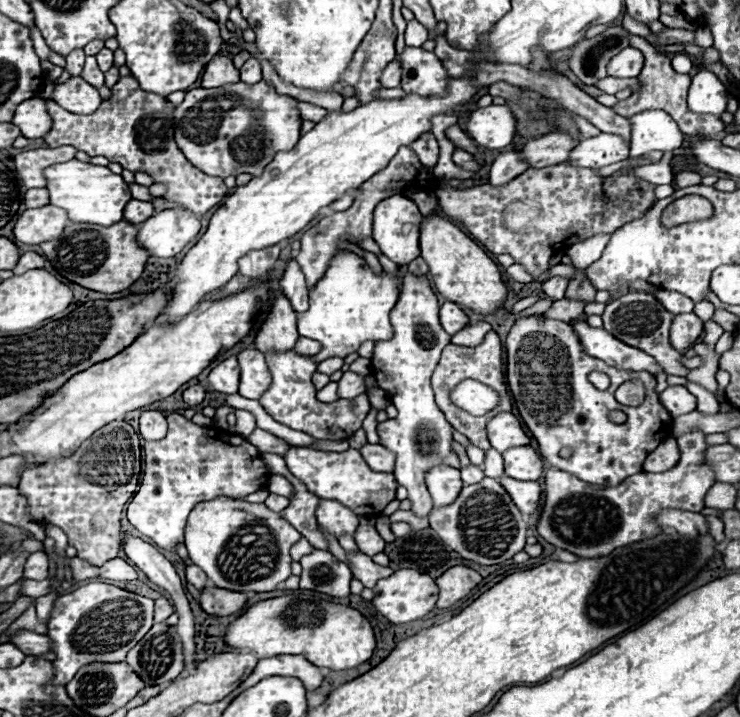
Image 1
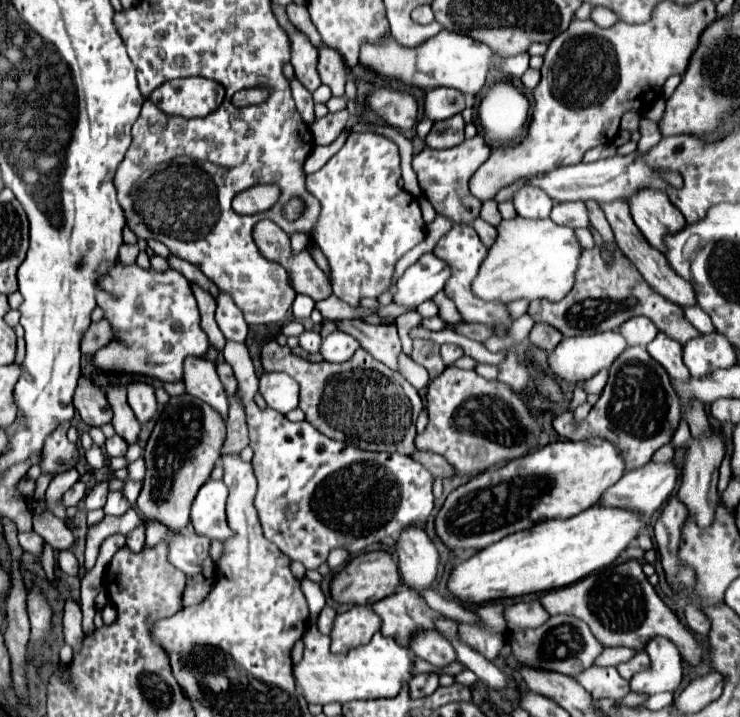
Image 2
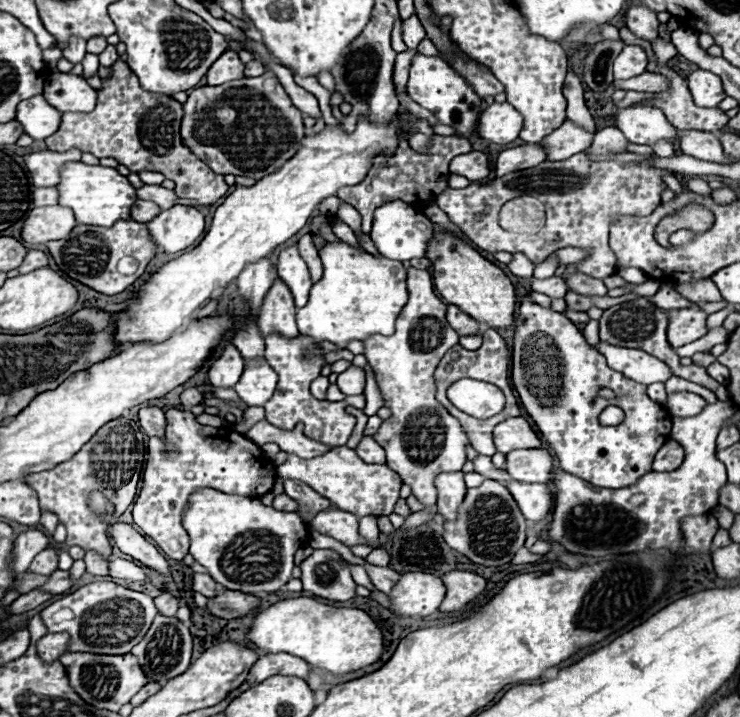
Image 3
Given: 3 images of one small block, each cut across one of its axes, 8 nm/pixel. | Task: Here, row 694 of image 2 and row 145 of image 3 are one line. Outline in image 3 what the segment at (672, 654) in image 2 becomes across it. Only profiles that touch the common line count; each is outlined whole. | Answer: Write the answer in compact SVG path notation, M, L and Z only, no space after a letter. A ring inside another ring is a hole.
M626 106L616 112L616 124L634 144L656 144L658 140L676 140L676 128L666 120L660 108Z

